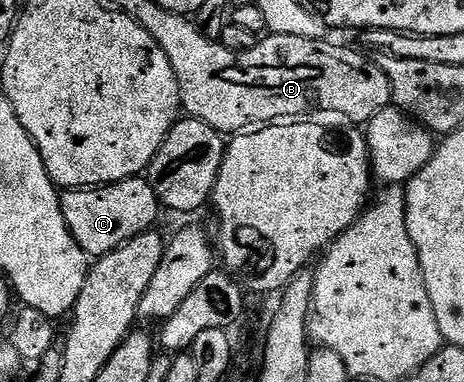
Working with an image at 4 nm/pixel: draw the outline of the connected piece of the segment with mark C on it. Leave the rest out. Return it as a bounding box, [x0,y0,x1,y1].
[59,176,161,259]

